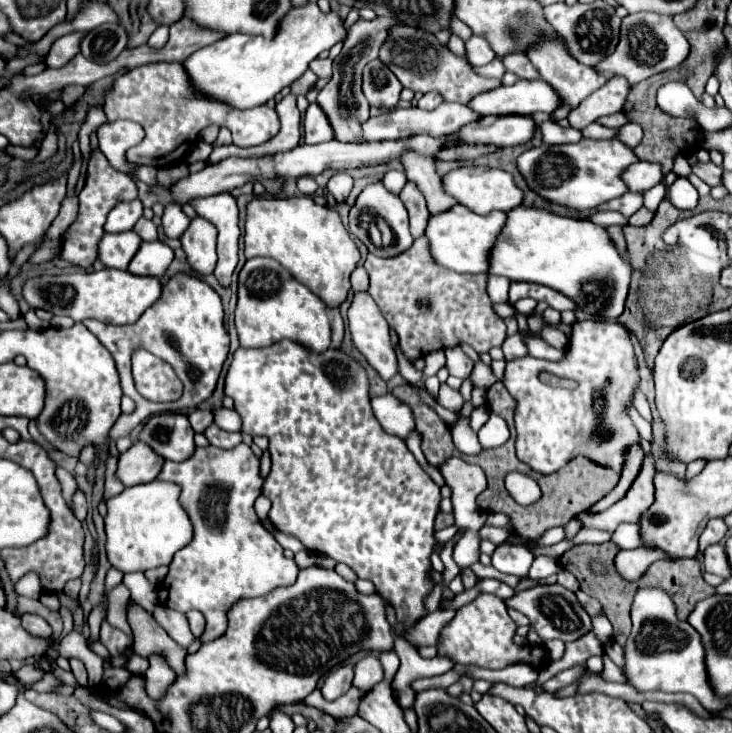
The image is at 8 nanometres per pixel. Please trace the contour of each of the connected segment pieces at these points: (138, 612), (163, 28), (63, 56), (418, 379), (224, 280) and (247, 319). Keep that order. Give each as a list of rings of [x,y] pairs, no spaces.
[[[131,601],[127,605],[127,621],[135,635],[135,653],[143,657],[149,657],[151,653],[161,653],[163,657],[167,657],[167,661],[171,661],[171,667],[177,675],[183,673],[183,655],[187,655],[187,651],[165,633],[165,629],[153,619],[149,611]]]
[[[159,25],[159,27],[151,33],[147,45],[149,45],[149,47],[155,47],[155,49],[161,49],[161,47],[167,45],[167,41],[169,41],[169,27],[167,27],[167,25]]]
[[[69,33],[69,35],[59,37],[51,45],[51,51],[45,59],[47,67],[53,67],[53,69],[65,67],[79,53],[79,41],[81,41],[81,33]]]
[[[399,351],[399,373],[401,373],[401,377],[405,379],[405,381],[409,381],[411,385],[417,385],[417,387],[423,387],[425,389],[425,385],[423,385],[423,375],[413,367],[413,365],[409,365],[409,361],[403,357],[403,353]]]
[[[229,191],[201,197],[195,201],[189,201],[197,215],[211,219],[211,223],[217,227],[217,267],[215,275],[221,285],[231,283],[231,273],[237,265],[237,241],[239,241],[239,207],[237,197]]]
[[[247,259],[239,273],[237,297],[239,299],[235,307],[235,329],[241,347],[269,347],[277,341],[291,339],[317,355],[329,349],[331,321],[327,315],[327,305],[303,283],[293,279],[291,273],[283,269],[275,259]]]

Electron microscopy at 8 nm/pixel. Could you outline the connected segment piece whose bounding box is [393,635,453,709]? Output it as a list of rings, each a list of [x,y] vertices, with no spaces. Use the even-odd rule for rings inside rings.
[[[395,635],[395,647],[393,649],[401,659],[401,667],[399,667],[399,671],[397,671],[395,679],[393,679],[393,691],[395,691],[395,697],[397,697],[397,701],[401,703],[403,709],[411,707],[413,701],[415,701],[417,693],[411,687],[411,683],[415,679],[443,675],[453,667],[453,663],[443,659],[443,657],[423,659],[417,653],[417,649],[407,639],[403,639],[401,635]]]

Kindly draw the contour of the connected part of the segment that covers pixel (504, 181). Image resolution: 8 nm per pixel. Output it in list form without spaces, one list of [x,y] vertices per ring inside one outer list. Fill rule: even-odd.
[[[459,167],[441,177],[441,187],[447,195],[457,199],[461,205],[471,209],[473,213],[489,213],[489,211],[511,211],[513,207],[521,205],[523,193],[513,183],[513,177],[501,169],[493,167]]]

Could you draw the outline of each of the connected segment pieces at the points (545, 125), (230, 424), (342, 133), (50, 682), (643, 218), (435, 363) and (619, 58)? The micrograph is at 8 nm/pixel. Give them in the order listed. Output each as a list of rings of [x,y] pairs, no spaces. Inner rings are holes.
[[[543,121],[539,125],[541,133],[543,133],[543,143],[547,145],[565,145],[565,143],[577,143],[581,141],[581,131],[573,129],[573,127],[561,127],[553,121]]]
[[[213,409],[213,419],[215,423],[225,429],[225,431],[239,431],[241,429],[241,421],[239,421],[239,413],[235,409]]]
[[[377,17],[373,21],[359,19],[351,27],[351,31],[347,33],[343,51],[333,61],[333,77],[319,91],[317,103],[327,113],[331,127],[335,129],[335,137],[339,141],[355,141],[355,137],[359,137],[359,123],[367,121],[367,117],[369,117],[369,105],[367,105],[367,99],[363,97],[363,91],[361,91],[361,71],[369,61],[377,59],[379,45],[383,43],[383,37],[387,37],[387,29],[395,23],[397,21],[391,21],[387,17]]]
[[[47,672],[41,680],[36,682],[32,686],[25,686],[26,690],[34,689],[38,692],[51,692],[57,685],[59,685],[61,681],[54,677],[51,672]]]
[[[641,207],[637,213],[633,213],[633,215],[629,217],[629,223],[631,223],[631,225],[647,225],[651,219],[653,219],[653,213],[647,211],[645,207]]]
[[[443,350],[433,351],[424,356],[425,367],[423,375],[425,378],[436,375],[445,366],[446,358]]]
[[[633,13],[627,15],[621,23],[621,39],[615,53],[605,57],[595,69],[607,77],[621,75],[631,85],[635,85],[651,75],[677,67],[685,57],[687,57],[687,39],[673,25],[671,17],[659,17],[657,13]]]

